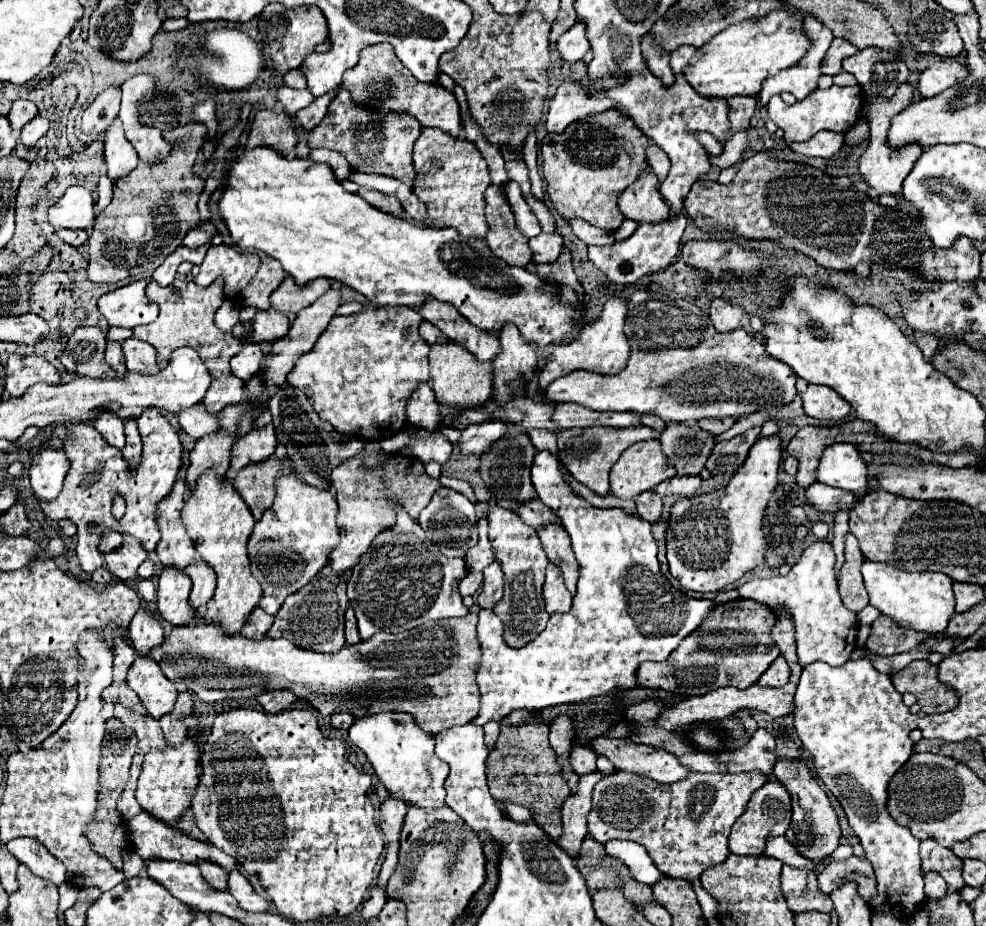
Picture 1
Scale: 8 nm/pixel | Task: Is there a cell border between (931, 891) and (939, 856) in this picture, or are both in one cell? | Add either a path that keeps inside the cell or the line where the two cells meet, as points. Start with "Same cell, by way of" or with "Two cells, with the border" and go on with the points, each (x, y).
Two cells, with the border (924, 874), (928, 873), (929, 871), (939, 873), (939, 875), (943, 877), (943, 879), (947, 882), (948, 885), (948, 891), (946, 892), (946, 895)

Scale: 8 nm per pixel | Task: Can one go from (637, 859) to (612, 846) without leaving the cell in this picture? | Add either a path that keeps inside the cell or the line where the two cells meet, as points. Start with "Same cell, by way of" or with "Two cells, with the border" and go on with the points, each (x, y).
Same cell, by way of (625, 851)

